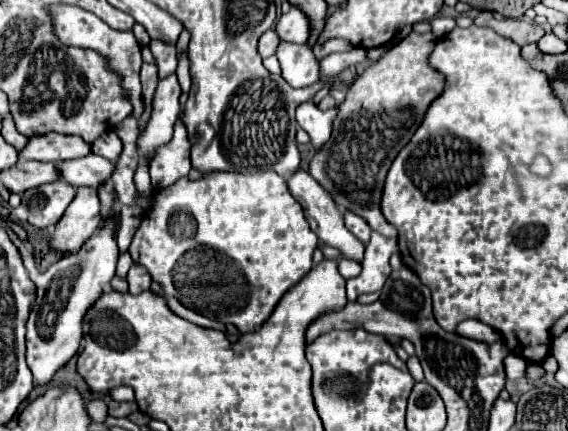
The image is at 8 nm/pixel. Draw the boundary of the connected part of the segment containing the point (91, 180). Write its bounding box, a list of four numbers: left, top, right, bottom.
[57,154,115,186]

